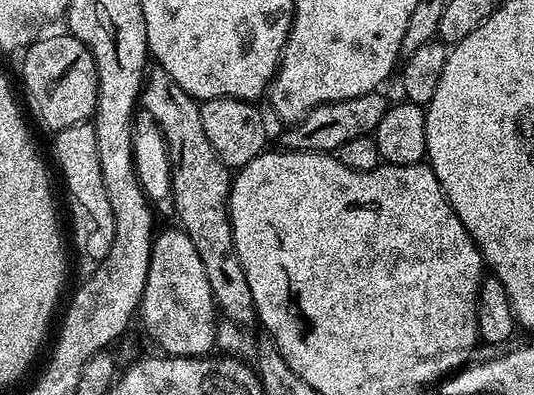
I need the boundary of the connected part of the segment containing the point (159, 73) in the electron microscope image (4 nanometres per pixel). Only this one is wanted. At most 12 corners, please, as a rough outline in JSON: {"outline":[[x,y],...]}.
{"outline":[[164,69],[140,96],[168,145],[172,211],[217,310],[257,320],[230,224],[231,168]]}

